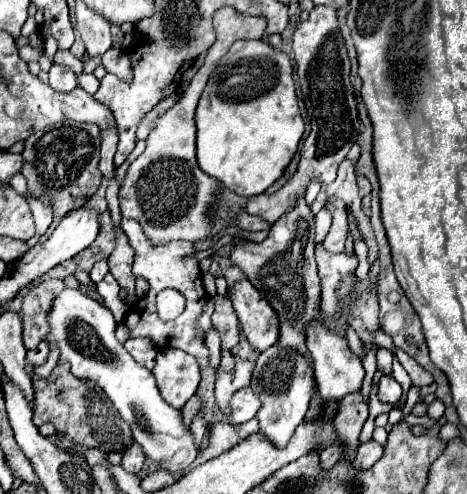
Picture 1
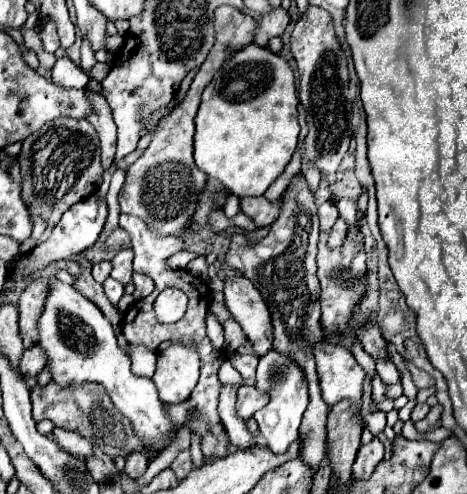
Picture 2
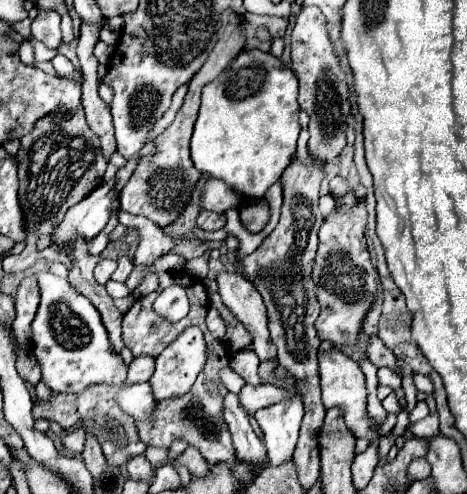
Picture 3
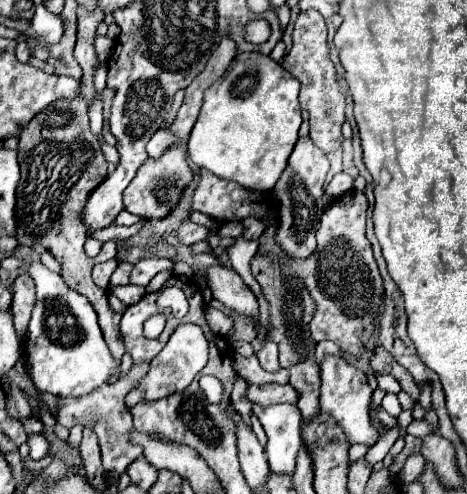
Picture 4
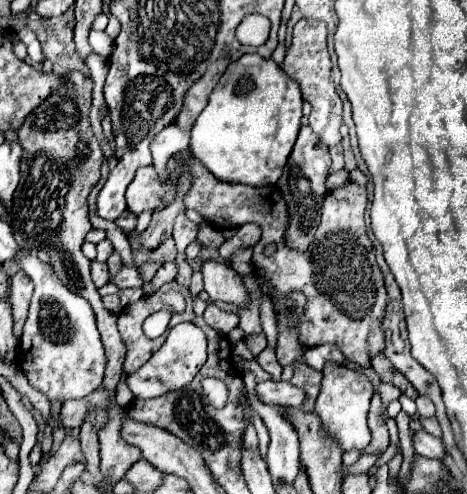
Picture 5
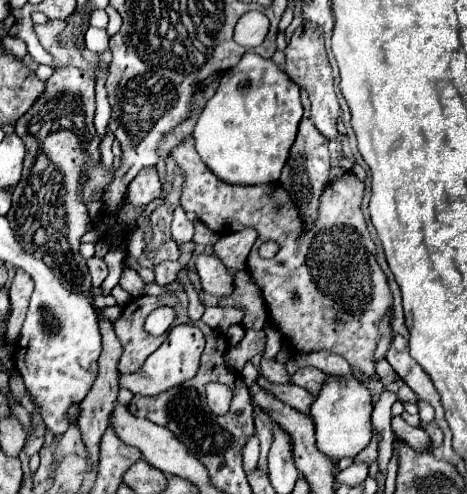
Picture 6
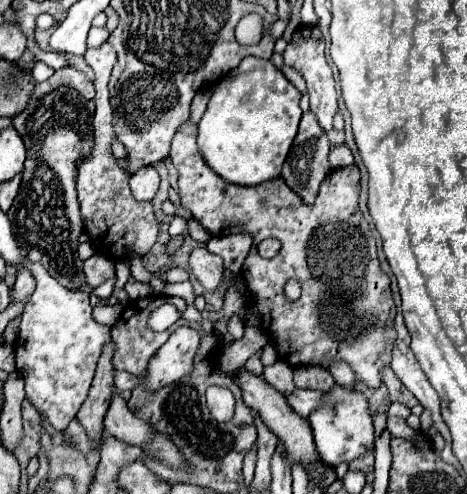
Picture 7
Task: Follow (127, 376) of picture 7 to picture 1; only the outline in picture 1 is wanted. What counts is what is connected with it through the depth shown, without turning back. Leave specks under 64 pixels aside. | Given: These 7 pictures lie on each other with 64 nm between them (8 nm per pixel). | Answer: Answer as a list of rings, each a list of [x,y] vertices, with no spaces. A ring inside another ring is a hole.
[[[166,348],[158,354],[152,374],[162,398],[178,410],[190,400],[190,396],[194,396],[200,382],[196,358],[184,350],[174,348]]]

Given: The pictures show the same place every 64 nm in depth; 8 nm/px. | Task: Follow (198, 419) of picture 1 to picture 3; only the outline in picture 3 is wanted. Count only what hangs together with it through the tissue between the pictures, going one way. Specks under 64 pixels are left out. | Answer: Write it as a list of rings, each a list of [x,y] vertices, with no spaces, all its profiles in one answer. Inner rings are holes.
[[[188,446],[178,458],[172,458],[170,464],[174,464],[174,466],[178,464],[178,466],[188,468],[188,472],[190,472],[192,476],[196,476],[196,478],[204,478],[204,476],[208,474],[208,464],[206,464],[206,460],[204,460],[202,454],[200,454],[196,448],[192,448],[192,446]]]

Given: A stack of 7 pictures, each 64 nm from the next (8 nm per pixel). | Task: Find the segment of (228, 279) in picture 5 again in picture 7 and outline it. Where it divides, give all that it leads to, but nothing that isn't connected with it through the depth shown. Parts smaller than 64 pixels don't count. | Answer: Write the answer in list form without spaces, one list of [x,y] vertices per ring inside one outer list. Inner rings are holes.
[[[198,246],[190,252],[190,272],[200,280],[206,290],[216,290],[224,282],[222,258],[208,252],[208,248]]]

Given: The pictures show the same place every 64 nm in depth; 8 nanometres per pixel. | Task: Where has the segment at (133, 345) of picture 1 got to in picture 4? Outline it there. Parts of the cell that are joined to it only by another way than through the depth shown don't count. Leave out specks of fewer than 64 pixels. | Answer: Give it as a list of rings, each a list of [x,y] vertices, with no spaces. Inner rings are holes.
[[[138,364],[138,366],[132,366],[130,372],[126,376],[122,376],[116,384],[102,384],[94,392],[90,392],[86,396],[80,396],[80,398],[58,400],[56,420],[66,428],[70,428],[72,412],[94,412],[94,432],[98,434],[98,442],[100,442],[100,448],[102,448],[102,466],[104,466],[104,470],[124,474],[128,464],[132,464],[142,454],[142,448],[128,440],[128,432],[132,430],[132,416],[130,416],[130,412],[124,404],[124,396],[138,384],[138,380],[146,372],[148,372],[148,364]]]

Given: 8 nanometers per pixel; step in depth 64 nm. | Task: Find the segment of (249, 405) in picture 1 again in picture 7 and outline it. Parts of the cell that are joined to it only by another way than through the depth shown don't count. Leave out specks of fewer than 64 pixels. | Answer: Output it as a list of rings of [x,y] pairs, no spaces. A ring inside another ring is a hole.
[[[298,390],[296,394],[288,396],[288,404],[302,418],[308,418],[314,410],[318,410],[322,402],[324,402],[324,392],[314,392],[314,390]]]

